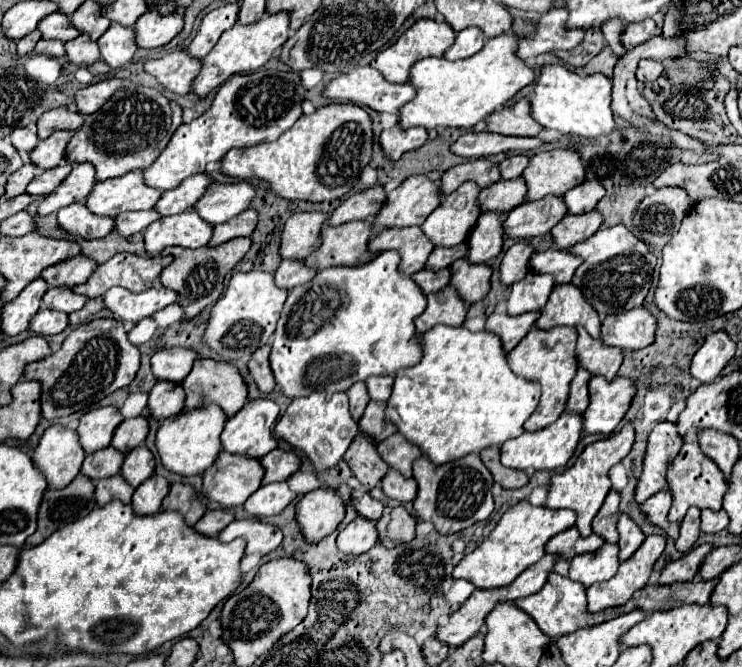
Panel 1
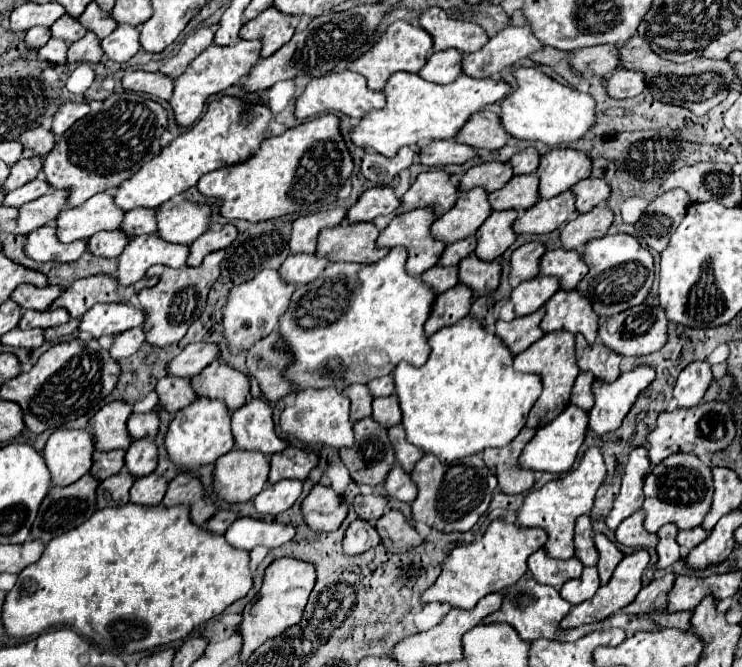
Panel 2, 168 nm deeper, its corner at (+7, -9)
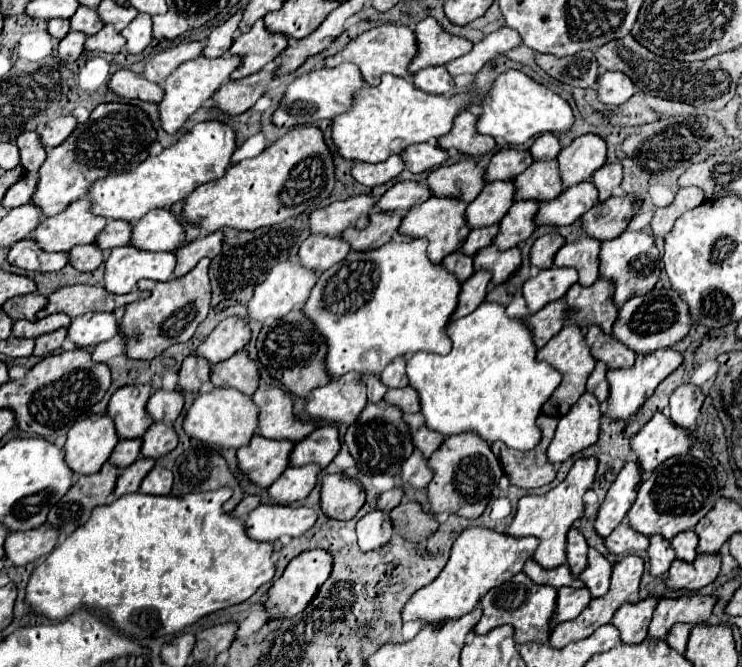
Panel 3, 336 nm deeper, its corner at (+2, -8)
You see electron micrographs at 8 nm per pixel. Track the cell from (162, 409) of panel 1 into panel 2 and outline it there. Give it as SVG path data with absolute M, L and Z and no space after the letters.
M163 377L157 383L155 391L159 395L159 407L169 413L181 411L197 397L189 379L179 379L179 377Z

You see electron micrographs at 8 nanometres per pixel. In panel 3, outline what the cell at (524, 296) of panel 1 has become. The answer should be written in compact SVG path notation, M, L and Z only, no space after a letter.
M548 268L540 270L538 276L524 284L524 298L530 314L542 310L546 304L564 298L568 288L578 282L578 272L574 268Z

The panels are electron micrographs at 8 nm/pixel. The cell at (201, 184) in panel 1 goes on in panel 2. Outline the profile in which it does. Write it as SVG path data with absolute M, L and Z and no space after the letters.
M133 209L125 215L121 229L133 237L155 233L155 209Z

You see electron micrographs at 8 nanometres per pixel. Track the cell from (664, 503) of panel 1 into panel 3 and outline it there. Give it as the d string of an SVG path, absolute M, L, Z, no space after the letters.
M620 522L618 528L614 528L614 532L604 540L608 552L612 554L622 554L628 550L646 550L648 548L648 538L634 532L628 522Z

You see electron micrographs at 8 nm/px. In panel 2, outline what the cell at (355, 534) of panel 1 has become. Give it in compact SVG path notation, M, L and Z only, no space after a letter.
M353 521L345 533L345 539L343 539L343 553L347 555L359 555L359 553L365 553L369 547L373 545L379 545L381 539L375 531L373 525L369 525L367 521Z

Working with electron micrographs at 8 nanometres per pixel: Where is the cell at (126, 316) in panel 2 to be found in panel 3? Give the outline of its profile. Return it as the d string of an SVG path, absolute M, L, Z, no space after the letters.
M90 312L78 316L68 326L68 340L76 344L76 348L90 348L104 340L110 340L118 334L118 320L110 312Z

